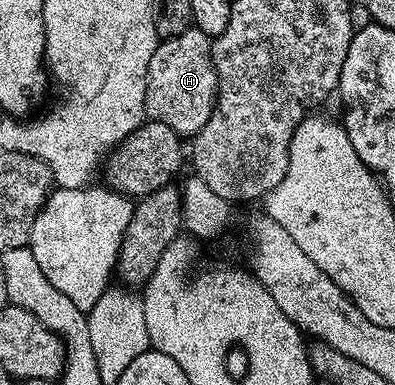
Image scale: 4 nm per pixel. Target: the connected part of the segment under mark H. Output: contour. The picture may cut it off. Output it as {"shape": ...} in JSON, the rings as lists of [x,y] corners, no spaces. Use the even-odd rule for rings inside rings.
{"shape":[[[194,25],[186,27],[181,34],[172,39],[160,42],[158,49],[149,57],[149,69],[145,81],[146,118],[150,121],[161,121],[169,125],[180,137],[193,137],[209,121],[215,108],[215,96],[219,93],[219,78],[211,60],[212,36],[201,33]]]}

